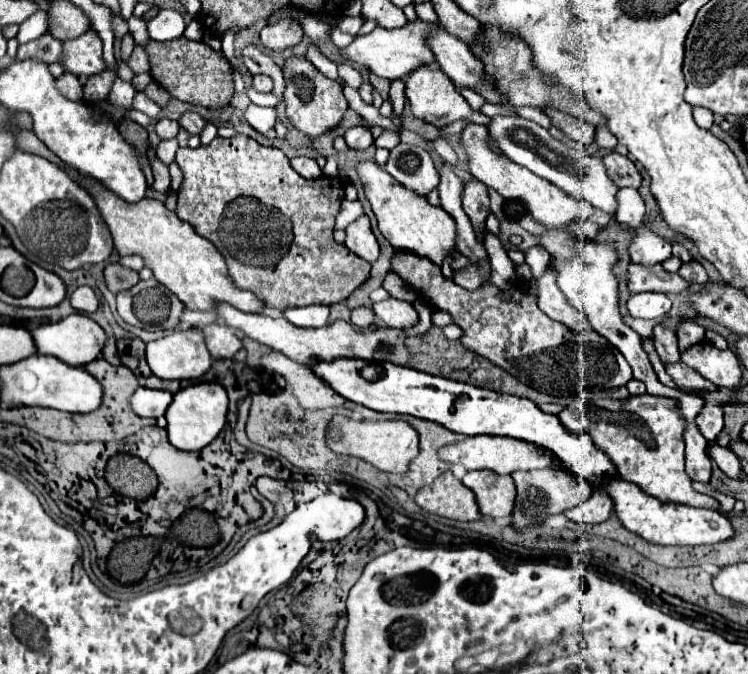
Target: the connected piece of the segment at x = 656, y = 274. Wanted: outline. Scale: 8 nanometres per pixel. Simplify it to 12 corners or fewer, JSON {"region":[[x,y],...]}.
{"region":[[631,264],[629,292],[677,294],[687,288],[661,264]]}

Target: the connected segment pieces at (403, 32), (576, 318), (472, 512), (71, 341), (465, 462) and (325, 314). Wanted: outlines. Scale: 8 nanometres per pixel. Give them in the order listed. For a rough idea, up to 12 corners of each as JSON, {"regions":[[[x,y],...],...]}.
{"regions":[[[415,20],[379,26],[341,52],[387,80],[425,64],[425,32],[441,24]],[[549,268],[537,278],[539,308],[575,332],[589,320],[565,302]],[[451,470],[417,492],[423,510],[453,518],[481,518],[473,492]],[[77,312],[31,332],[37,354],[85,366],[103,328]],[[465,436],[439,458],[465,470],[547,468],[547,452],[509,436]],[[329,306],[285,310],[285,318],[301,328],[329,322]]]}

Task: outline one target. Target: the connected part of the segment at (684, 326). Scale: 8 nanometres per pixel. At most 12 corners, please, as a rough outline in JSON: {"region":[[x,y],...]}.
{"region":[[691,320],[677,328],[679,350],[685,352],[705,338],[705,330]]}

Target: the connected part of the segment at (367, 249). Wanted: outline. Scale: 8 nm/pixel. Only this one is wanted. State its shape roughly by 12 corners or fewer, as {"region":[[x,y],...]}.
{"region":[[367,214],[349,224],[345,246],[367,262],[377,260],[379,244]]}

